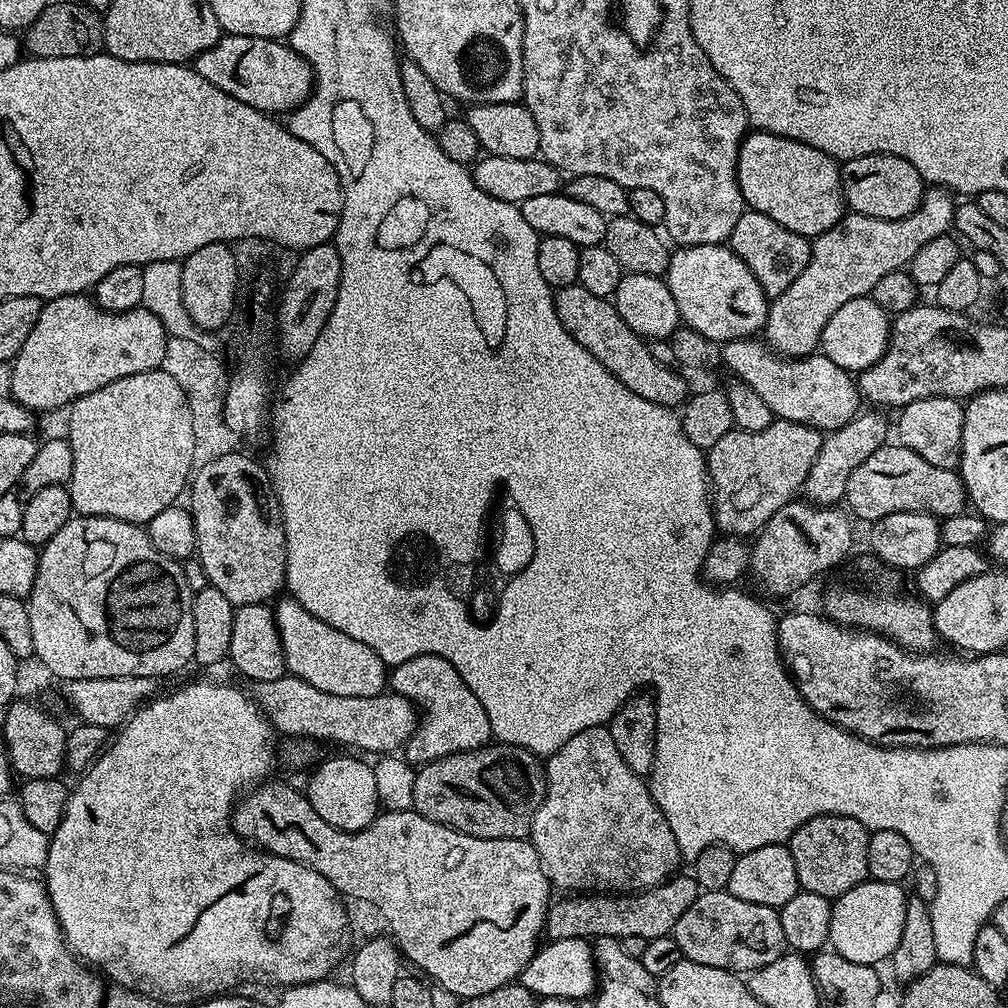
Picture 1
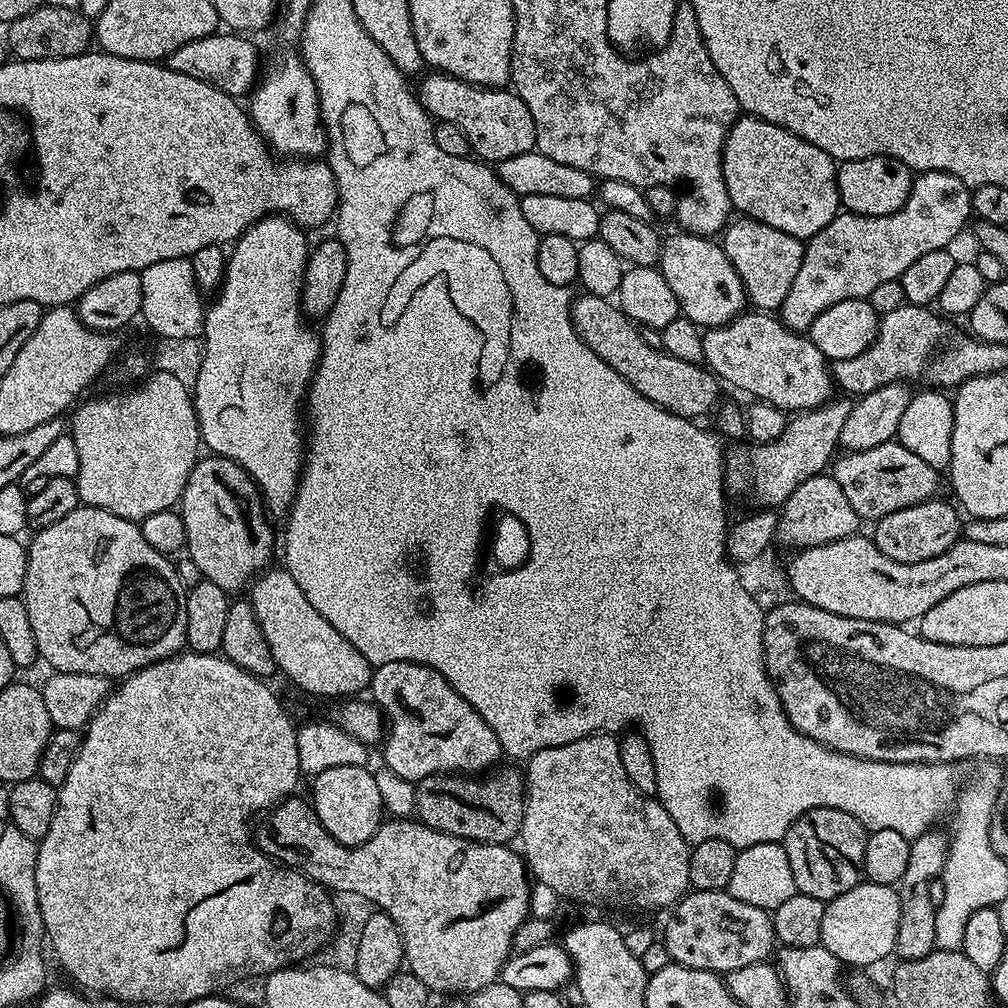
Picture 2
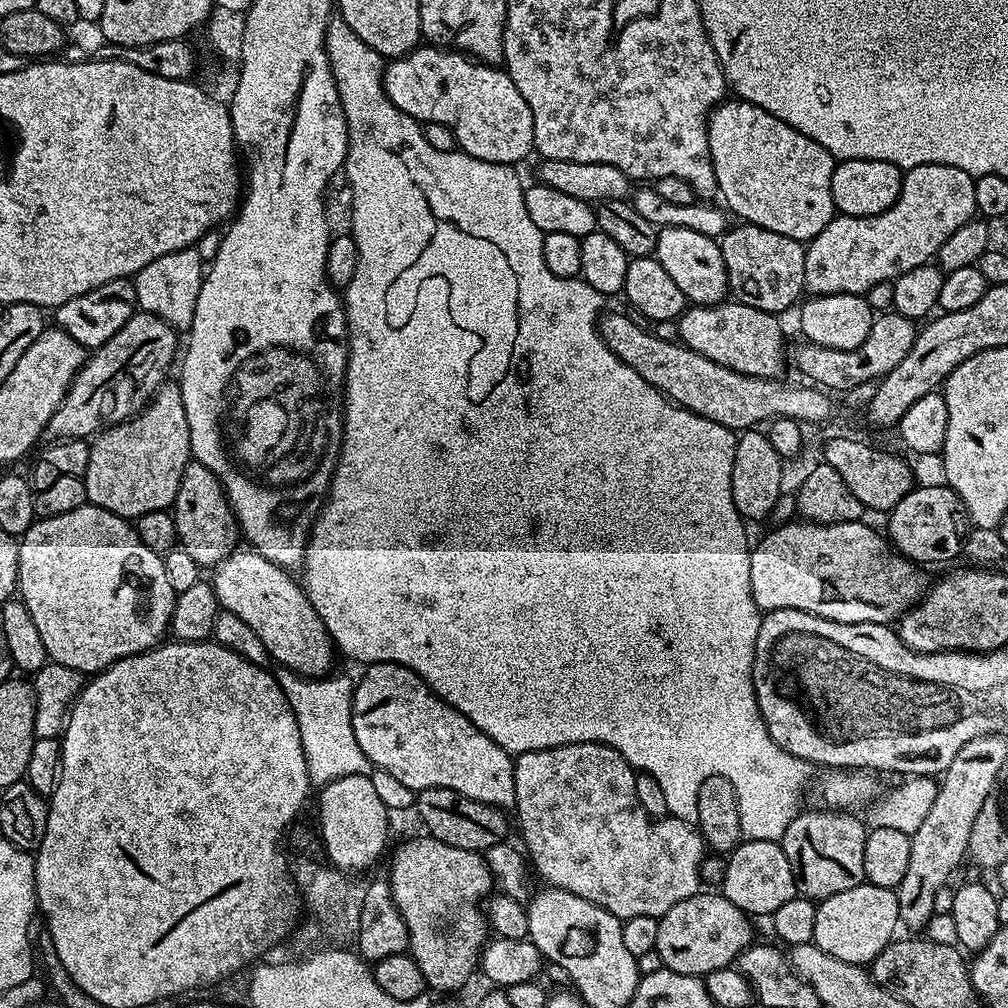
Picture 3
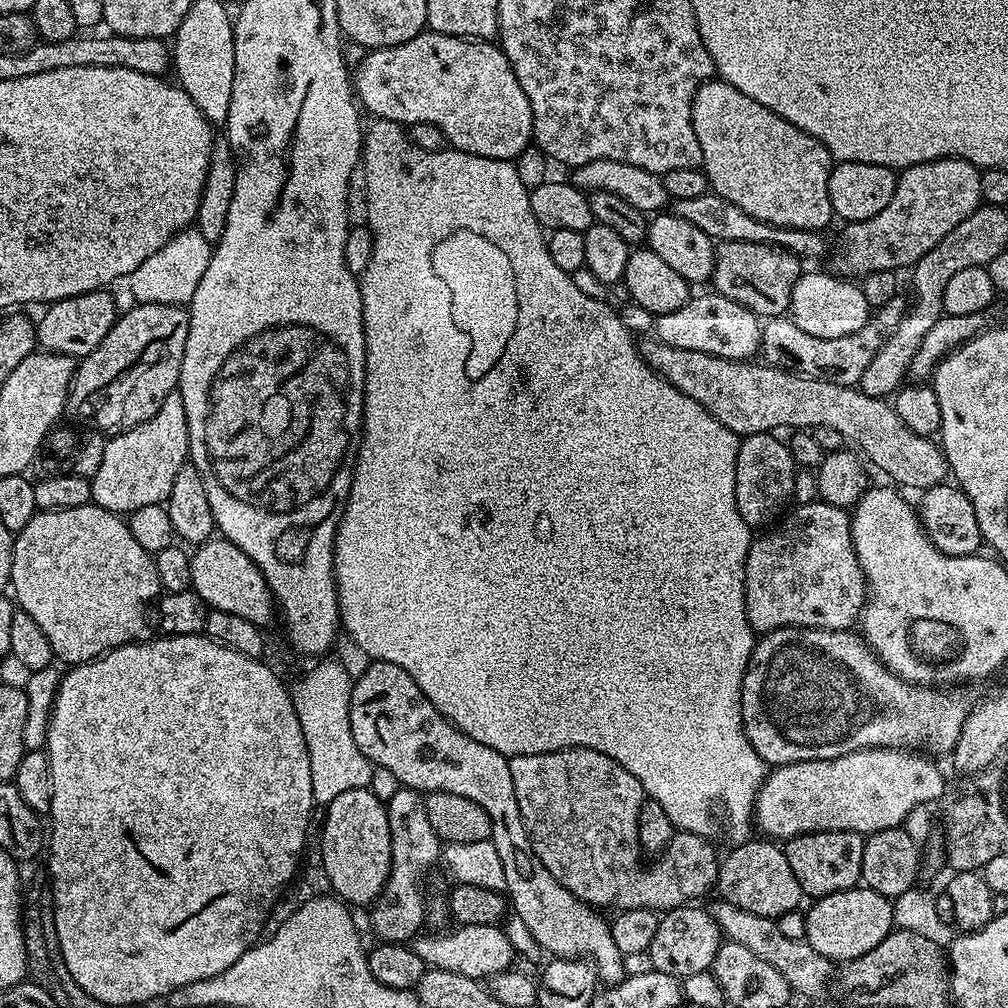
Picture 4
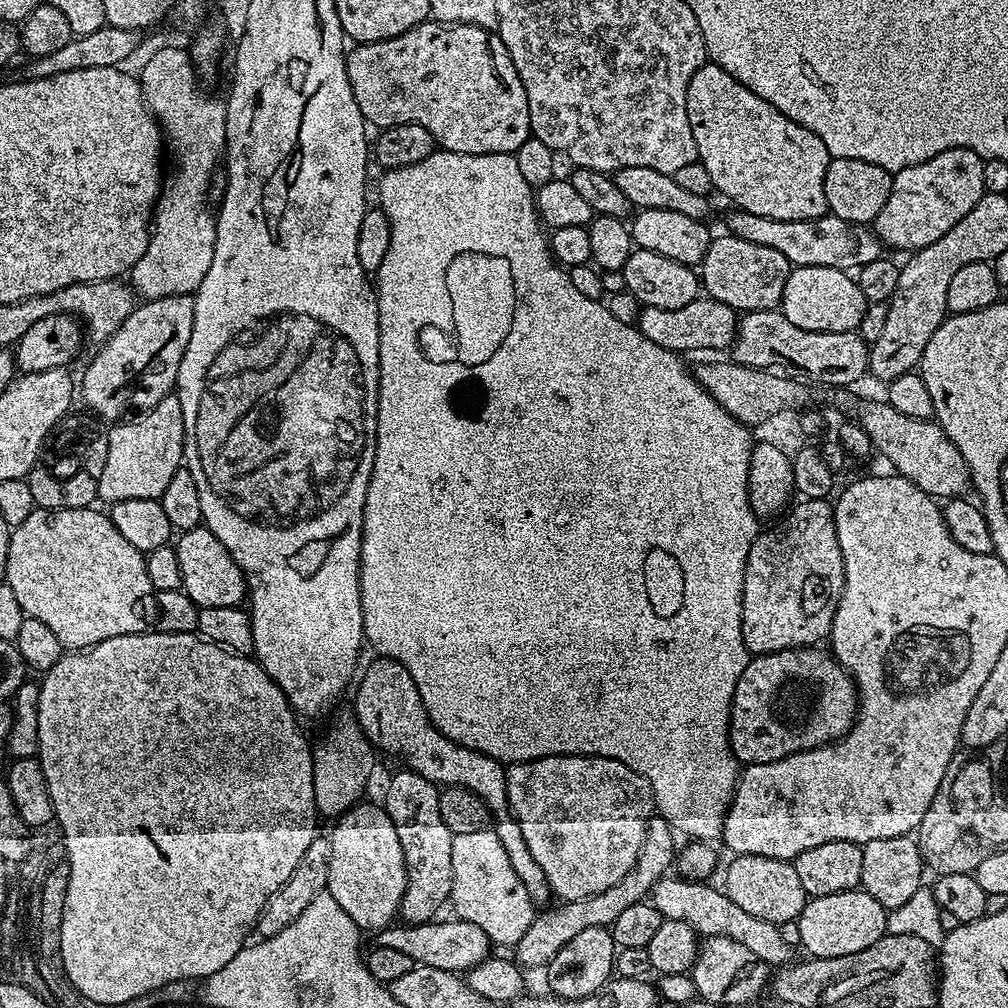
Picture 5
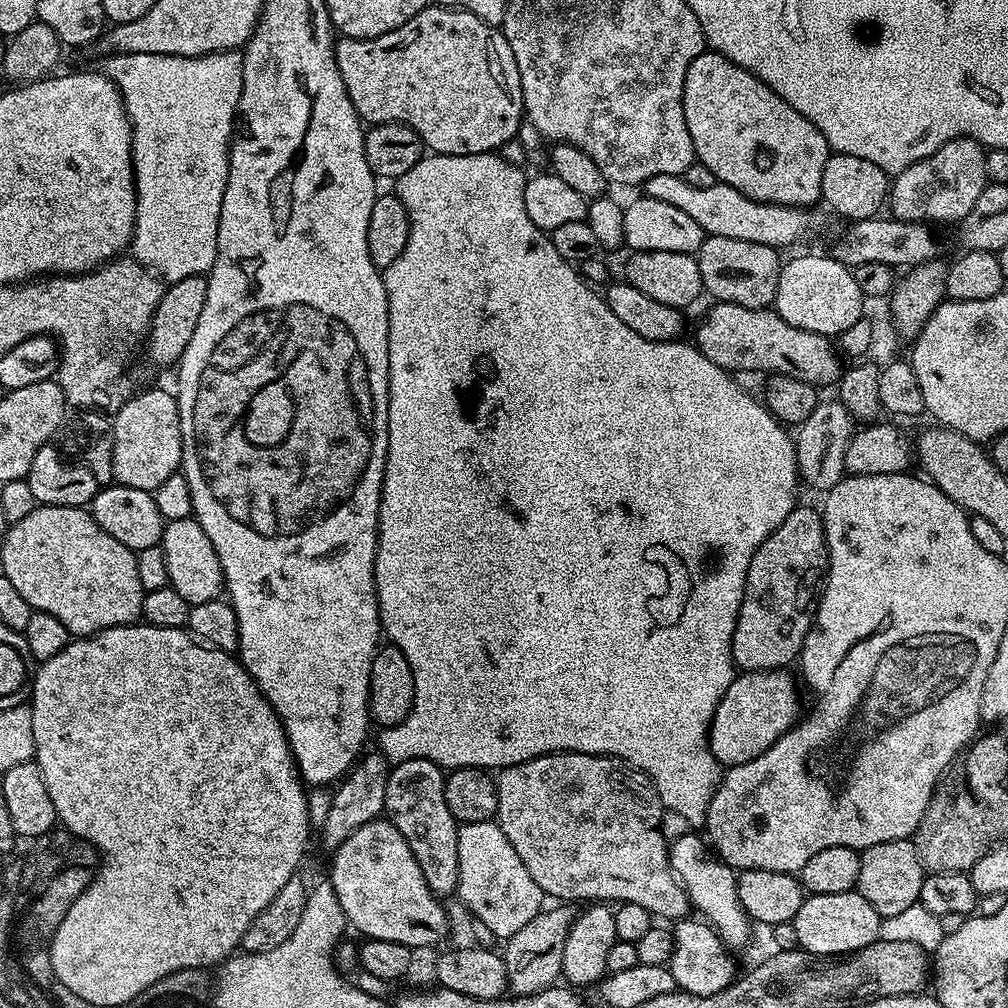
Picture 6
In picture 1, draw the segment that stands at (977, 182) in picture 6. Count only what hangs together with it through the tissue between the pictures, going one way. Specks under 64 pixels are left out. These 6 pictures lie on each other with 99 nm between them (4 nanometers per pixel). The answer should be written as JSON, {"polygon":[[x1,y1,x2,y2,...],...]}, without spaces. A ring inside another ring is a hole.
{"polygon":[[932,186,925,191,924,201,920,203,919,208,906,218,883,220,864,216,861,212,852,212,845,215,844,219,838,221,830,230,815,237,812,240,812,257,806,270,802,270,802,274,798,274,798,278,794,278,794,282,790,282,790,286,786,286,786,290,782,290,782,294,778,294,769,303,768,323,762,329,768,347,785,358,813,355,820,347,820,335,822,330,826,330,826,322,834,318,834,313,840,307,846,306,846,302,854,298,872,293,874,286,878,286,878,282,882,282,886,274,901,271,905,266,911,265,914,254,918,254,918,250,926,246,926,242,949,235,956,205,957,201,949,189]]}

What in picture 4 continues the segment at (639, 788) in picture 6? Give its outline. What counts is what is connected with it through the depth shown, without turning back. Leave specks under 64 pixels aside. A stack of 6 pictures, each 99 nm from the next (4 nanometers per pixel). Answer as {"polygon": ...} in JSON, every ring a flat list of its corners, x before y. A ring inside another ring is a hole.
{"polygon":[[563,748,561,752,513,756,509,759,508,765,510,766,510,778,514,778,514,798,518,798,518,810,522,814,522,822,526,822,526,834,542,866,546,866,546,870,550,870,550,874,554,874,554,878,558,878,558,882,562,882,562,886,570,890,570,894,574,894,579,900,583,900,585,896,600,896,600,848,620,848,620,832,638,832,636,808,642,810,642,802,646,798,644,788,638,782,638,778,634,778,634,774,626,770,626,766,618,766,614,758,589,748],[720,902,717,905,717,908,714,908,714,915,721,933,731,943,746,946,746,950,758,954,758,958,762,958,762,962,770,962,770,966,774,966,774,970,778,970,778,974,782,974,782,978,786,978,786,982,797,997,809,996,812,1000,820,1000,827,994,828,983,831,980,833,983,834,980,833,961,818,954,818,950,814,950,808,945,807,939,795,940,784,937,779,932,775,919,771,916,750,914,750,910,742,910,733,904]]}

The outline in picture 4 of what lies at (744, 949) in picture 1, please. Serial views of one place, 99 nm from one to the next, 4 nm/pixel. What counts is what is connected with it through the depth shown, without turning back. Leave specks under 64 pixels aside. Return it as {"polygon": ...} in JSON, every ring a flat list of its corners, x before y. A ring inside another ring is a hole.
{"polygon":[[683,906,665,911,660,918,658,934,648,947,650,958,654,958,656,971,683,978,690,974,707,972,712,967,722,943,722,933,711,911,696,906]]}

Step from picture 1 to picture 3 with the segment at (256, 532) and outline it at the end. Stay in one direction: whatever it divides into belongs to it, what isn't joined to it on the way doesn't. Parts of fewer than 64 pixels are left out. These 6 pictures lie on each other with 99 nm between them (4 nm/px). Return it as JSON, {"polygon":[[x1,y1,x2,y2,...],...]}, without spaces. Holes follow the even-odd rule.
{"polygon":[[189,462,182,474,176,501,170,511,176,523,179,547,186,554,190,554,190,558,194,558,194,562,198,562,201,569,211,569,224,561,231,552,237,551,239,544,236,543,241,543,242,540,240,525,236,523,236,515,228,505,220,479,210,470,206,470,206,466]]}

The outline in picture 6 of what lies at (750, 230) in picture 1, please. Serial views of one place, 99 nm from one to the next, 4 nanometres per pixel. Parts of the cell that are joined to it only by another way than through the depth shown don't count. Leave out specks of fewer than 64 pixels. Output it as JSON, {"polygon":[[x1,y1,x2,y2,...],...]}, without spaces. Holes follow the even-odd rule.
{"polygon":[[705,235,699,252,695,253,698,270,702,274,704,292,712,295,716,302,737,304,747,308,767,308,775,305,778,278,782,267,781,253,770,246,762,246,762,242,742,242,742,238,722,238]]}

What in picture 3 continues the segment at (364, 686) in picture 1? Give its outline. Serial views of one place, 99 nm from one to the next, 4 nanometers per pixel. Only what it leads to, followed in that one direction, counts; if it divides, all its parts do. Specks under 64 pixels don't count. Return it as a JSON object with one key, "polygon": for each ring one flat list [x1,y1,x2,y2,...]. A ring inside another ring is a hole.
{"polygon":[[237,550,231,552,220,564,215,565,212,574,210,583,221,609,230,614,238,614,238,618,242,618,242,622,246,622,246,626,250,626,250,630,254,630,254,634,262,638,262,646,266,646,269,657,273,661,277,660,277,665,299,672,304,677,323,677,333,671,334,645,330,634,322,618,318,618,310,598,303,590,301,581,292,580,293,575,287,569,270,562,270,558,262,558,262,554,257,552]]}

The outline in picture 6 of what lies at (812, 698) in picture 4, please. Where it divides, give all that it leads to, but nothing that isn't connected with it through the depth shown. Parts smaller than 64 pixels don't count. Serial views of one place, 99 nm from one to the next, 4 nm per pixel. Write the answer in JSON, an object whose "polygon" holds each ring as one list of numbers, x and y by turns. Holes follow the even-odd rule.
{"polygon":[[778,668,769,672,740,672,730,682,726,694,722,694,718,702,708,731,708,745,721,766,745,764,766,754,782,734,796,727,801,712,796,701,797,677,790,673]]}

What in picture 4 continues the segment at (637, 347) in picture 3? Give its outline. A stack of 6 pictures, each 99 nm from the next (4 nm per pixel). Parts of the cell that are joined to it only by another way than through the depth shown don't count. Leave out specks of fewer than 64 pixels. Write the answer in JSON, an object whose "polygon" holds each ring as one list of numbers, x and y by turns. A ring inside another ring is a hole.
{"polygon":[[655,338,641,339,638,347,641,358,659,376,682,390,682,394,694,398,694,402,718,418,718,422,722,422,722,426,726,426,726,430,733,432,737,438,759,432,775,433,776,428,813,430,828,426,838,430,849,445,857,444,852,446,863,453,867,463,873,469,876,467,878,471,885,472,893,480,889,481,901,489,927,490,945,483,949,475,944,450,935,439,914,434,914,430,898,418,895,407,887,399,868,396,859,387,797,376,795,372,784,372,763,362,727,360,702,354,698,350,682,350]]}

